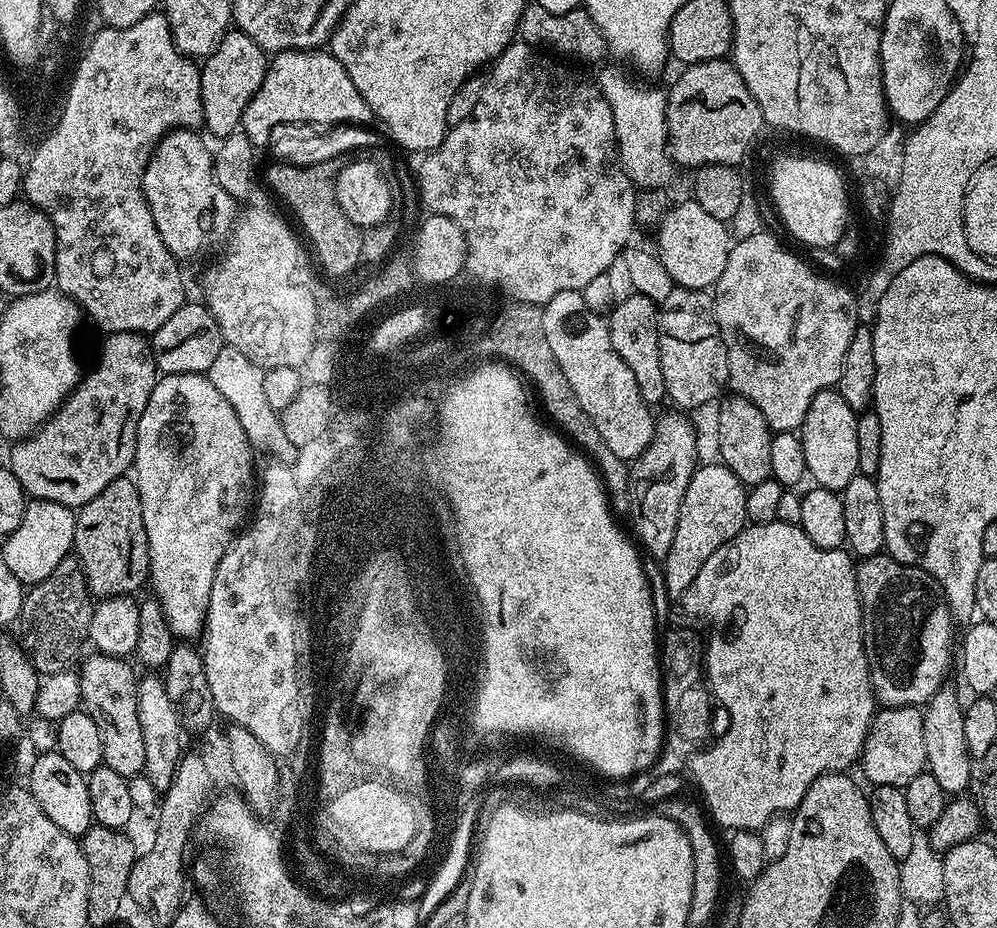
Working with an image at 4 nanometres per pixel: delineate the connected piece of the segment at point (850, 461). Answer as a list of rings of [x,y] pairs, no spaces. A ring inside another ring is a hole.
[[[838,390],[820,392],[806,410],[804,424],[798,429],[802,451],[806,453],[808,476],[813,485],[843,492],[846,482],[858,475],[857,412],[846,406],[846,398]]]

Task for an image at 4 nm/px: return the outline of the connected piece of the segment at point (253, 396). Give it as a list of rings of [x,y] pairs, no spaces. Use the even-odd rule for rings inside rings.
[[[225,346],[222,350],[218,350],[218,358],[214,358],[214,363],[210,365],[210,370],[206,373],[207,378],[210,382],[214,382],[214,390],[218,390],[218,394],[222,394],[222,398],[226,398],[226,402],[230,402],[231,408],[234,409],[234,414],[238,414],[238,422],[242,422],[242,430],[246,430],[246,438],[251,442],[253,449],[260,450],[262,448],[264,451],[269,452],[269,457],[275,458],[280,462],[292,462],[297,459],[298,450],[294,446],[292,442],[290,442],[290,438],[286,438],[286,430],[282,430],[282,426],[280,425],[280,417],[270,406],[270,402],[266,402],[266,394],[263,391],[262,382],[264,381],[265,369],[260,368],[254,362],[250,362],[250,358],[246,358],[246,354],[242,354],[242,350],[238,350],[237,348],[229,348]]]

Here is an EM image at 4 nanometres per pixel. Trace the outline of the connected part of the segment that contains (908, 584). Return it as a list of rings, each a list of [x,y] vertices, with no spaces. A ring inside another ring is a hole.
[[[881,554],[878,556],[865,556],[856,564],[856,581],[858,582],[858,594],[860,595],[860,605],[864,615],[864,649],[868,655],[868,669],[870,670],[870,682],[876,695],[877,701],[884,708],[911,708],[913,706],[927,705],[928,701],[938,694],[938,690],[945,687],[948,676],[948,667],[954,664],[954,640],[952,644],[952,627],[954,621],[952,611],[948,605],[948,599],[939,584],[931,576],[920,568],[909,568],[906,564],[899,564],[893,556]]]

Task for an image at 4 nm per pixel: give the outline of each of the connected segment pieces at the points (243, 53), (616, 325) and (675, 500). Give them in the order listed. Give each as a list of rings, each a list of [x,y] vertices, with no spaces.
[[[229,30],[218,42],[218,46],[210,55],[203,57],[199,65],[202,82],[202,114],[203,127],[208,128],[209,137],[223,138],[240,128],[240,119],[250,104],[250,98],[262,86],[262,78],[266,76],[269,57],[264,49],[244,32]]]
[[[629,294],[624,301],[612,308],[607,317],[610,330],[610,342],[614,342],[614,350],[618,350],[618,358],[630,366],[634,374],[634,382],[638,382],[638,390],[644,401],[650,406],[667,397],[666,382],[662,378],[662,358],[658,354],[658,322],[660,313],[658,304],[648,297]]]
[[[676,410],[671,411],[656,420],[656,433],[650,446],[646,446],[644,453],[631,461],[628,470],[630,502],[627,515],[632,516],[632,528],[636,531],[635,539],[639,547],[645,553],[648,551],[656,562],[664,561],[666,554],[670,554],[670,546],[674,543],[674,530],[678,530],[682,498],[698,467],[696,432],[692,429],[691,422],[684,417],[687,415]]]

